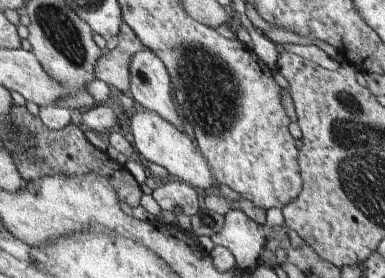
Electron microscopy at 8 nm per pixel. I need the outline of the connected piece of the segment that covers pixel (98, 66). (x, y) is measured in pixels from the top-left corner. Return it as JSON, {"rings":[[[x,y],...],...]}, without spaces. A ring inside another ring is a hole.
{"rings":[[[125,22],[120,23],[117,37],[118,45],[112,50],[106,50],[95,62],[95,78],[108,83],[108,86],[116,86],[128,95],[131,88],[131,58],[146,48],[132,27]]]}

